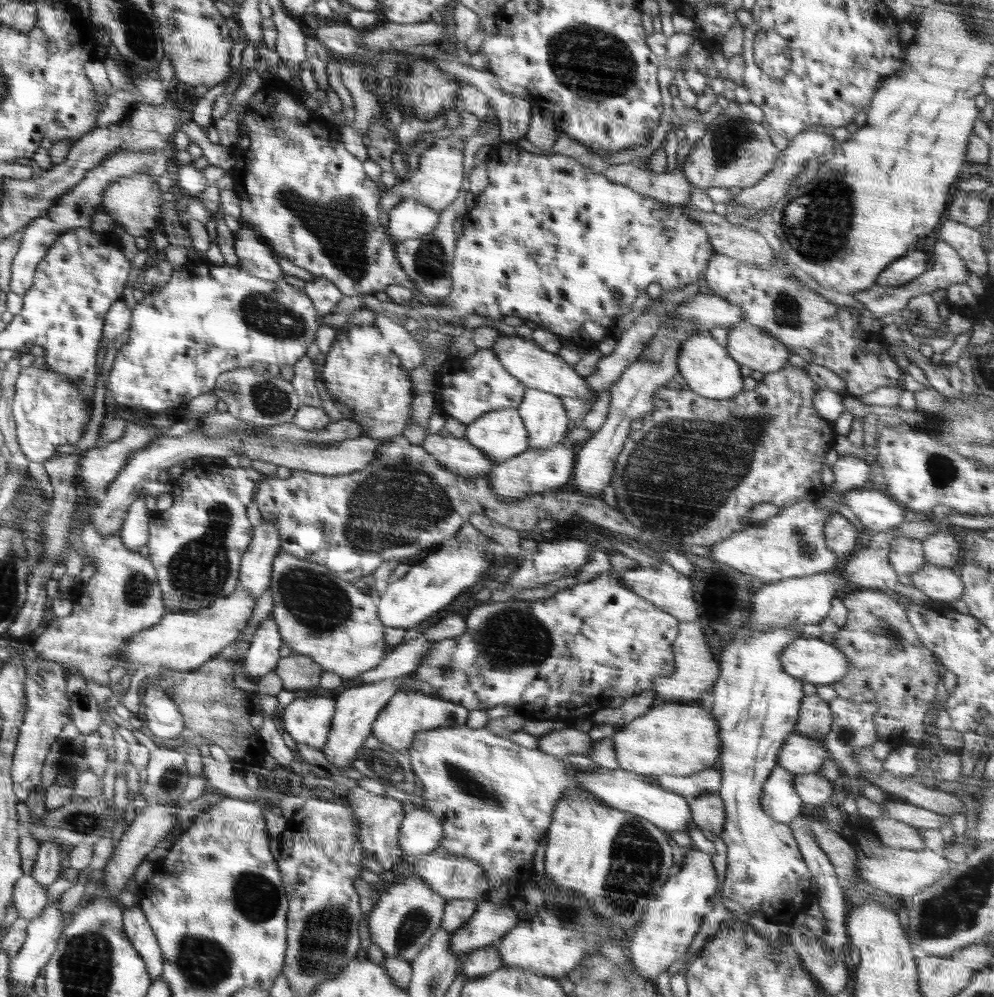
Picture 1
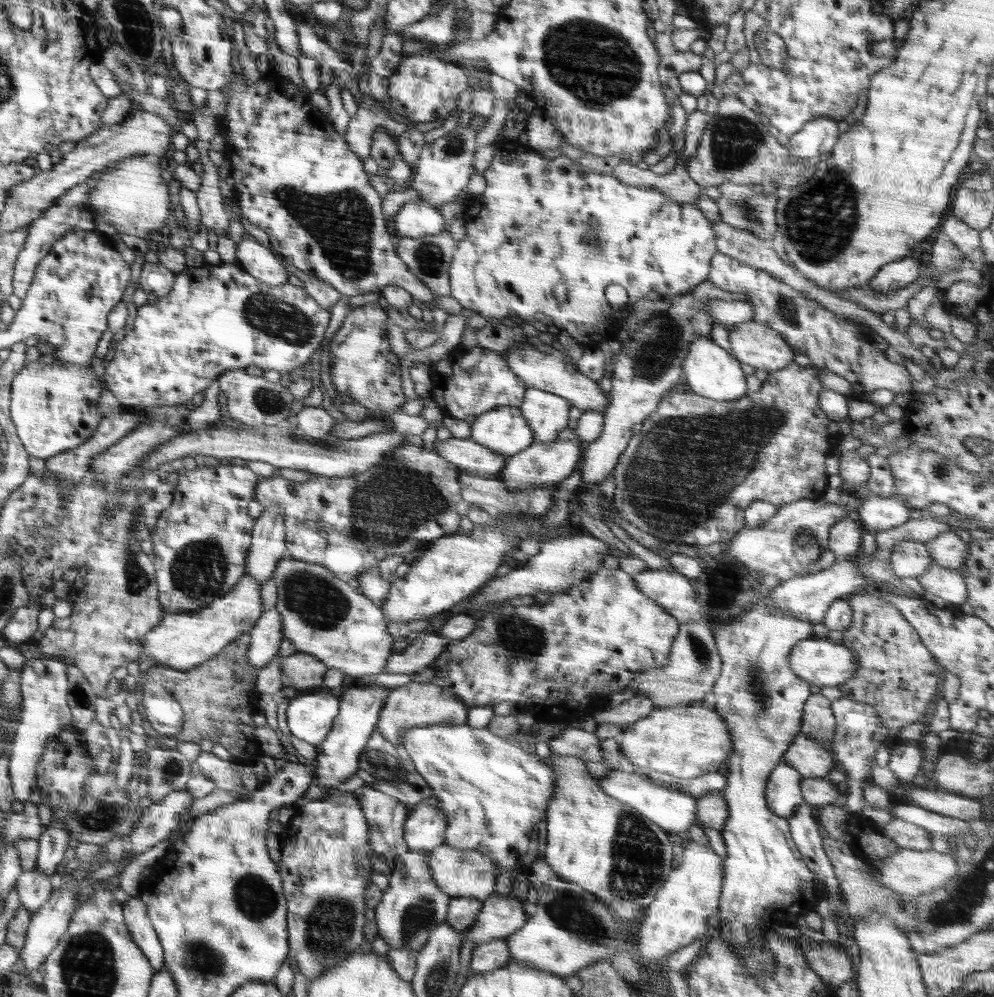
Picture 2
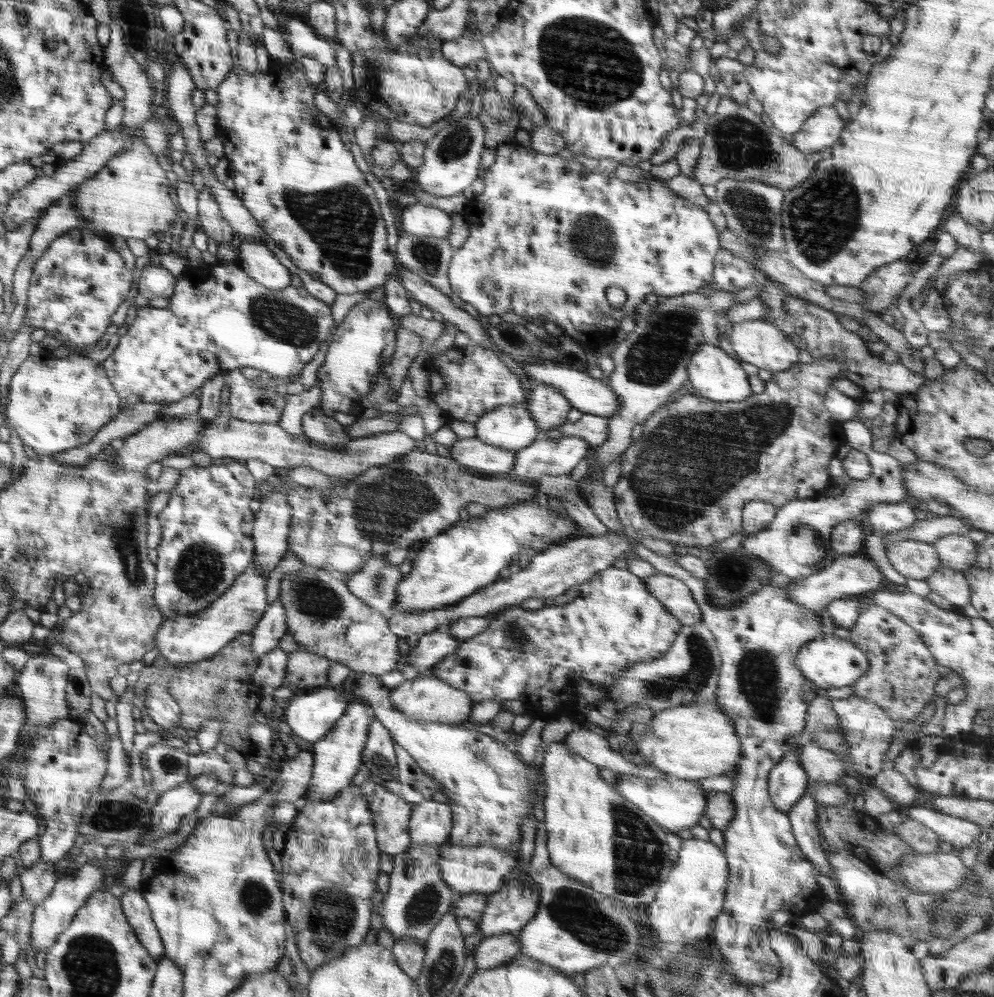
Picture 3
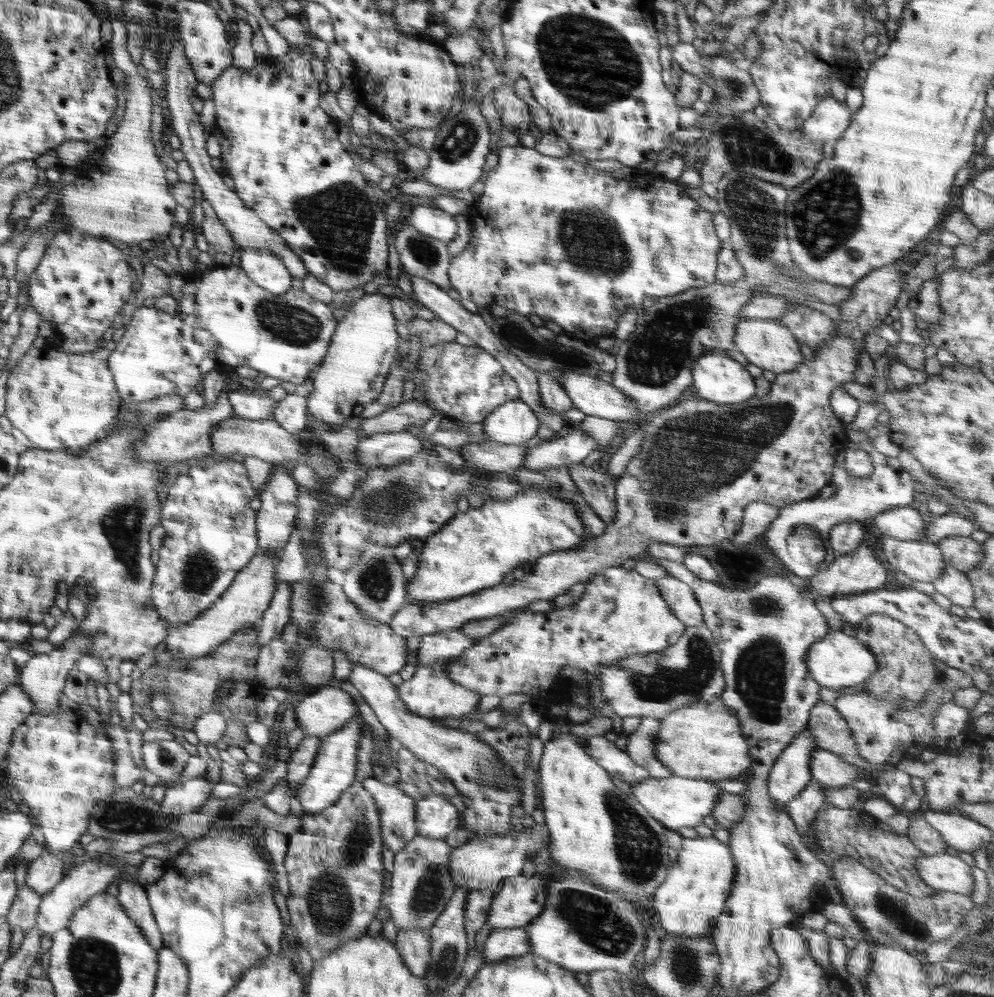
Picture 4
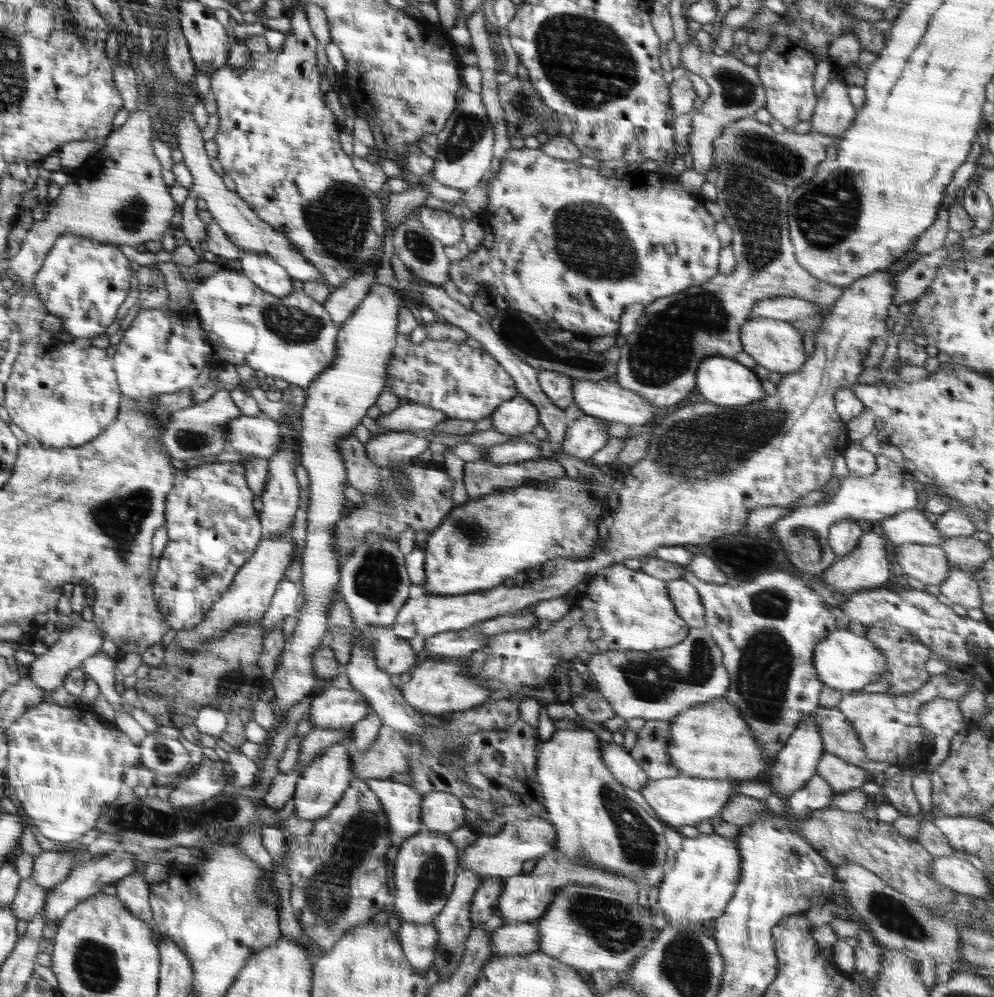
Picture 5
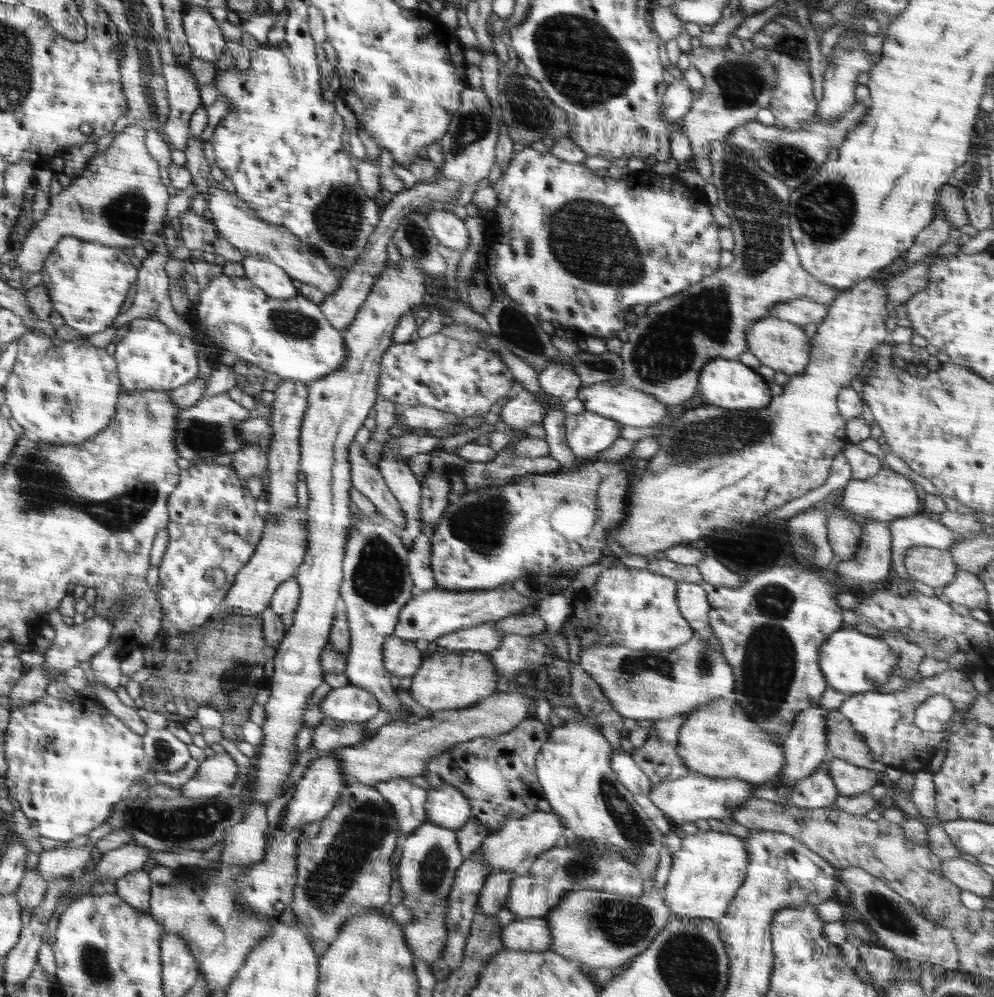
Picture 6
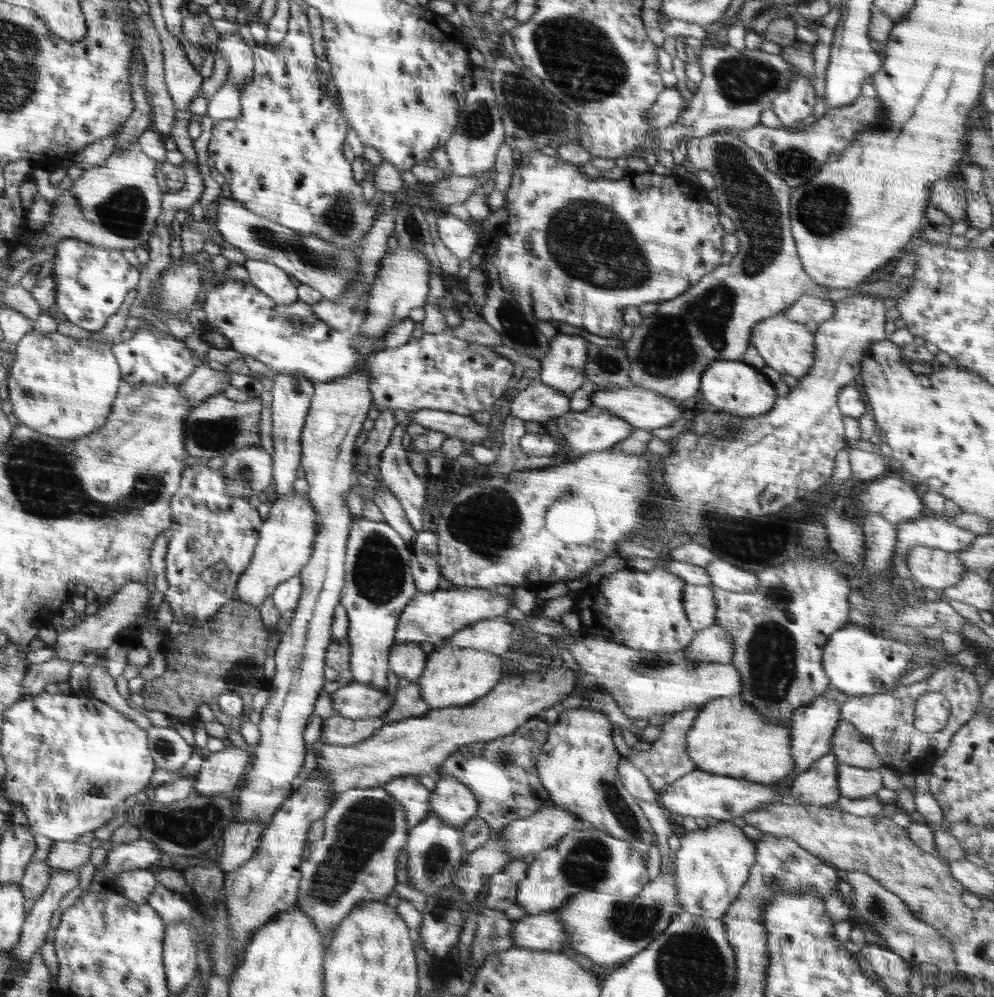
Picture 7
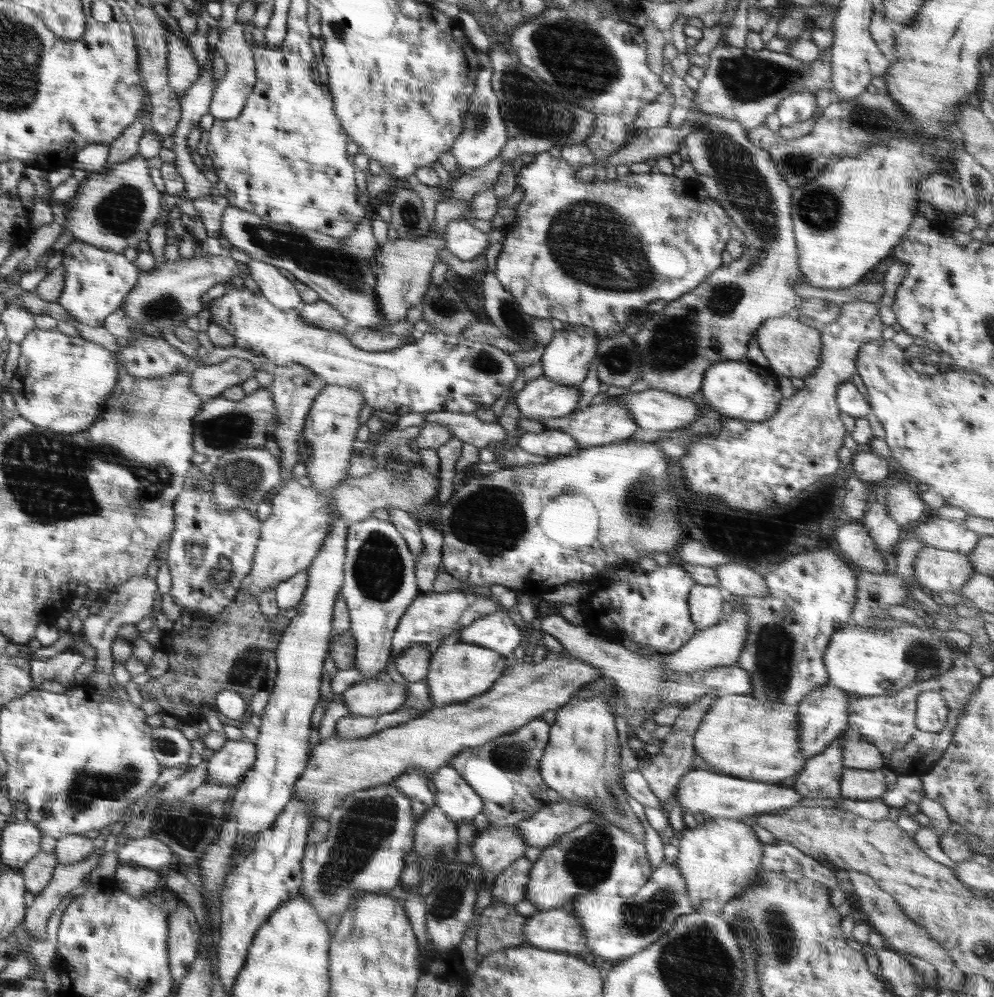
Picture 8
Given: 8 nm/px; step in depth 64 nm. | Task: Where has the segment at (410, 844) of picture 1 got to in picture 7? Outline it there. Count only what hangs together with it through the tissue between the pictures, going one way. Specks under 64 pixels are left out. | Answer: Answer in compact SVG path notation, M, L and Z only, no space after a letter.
M440 774L431 794L429 810L454 828L462 829L476 815L478 799L451 774Z

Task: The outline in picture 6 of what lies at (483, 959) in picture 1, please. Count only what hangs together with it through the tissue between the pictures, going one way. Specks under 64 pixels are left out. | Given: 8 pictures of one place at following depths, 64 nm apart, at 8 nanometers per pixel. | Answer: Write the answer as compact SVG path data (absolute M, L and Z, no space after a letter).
M538 916L512 921L502 930L503 948L526 952L548 951L552 931L547 917Z

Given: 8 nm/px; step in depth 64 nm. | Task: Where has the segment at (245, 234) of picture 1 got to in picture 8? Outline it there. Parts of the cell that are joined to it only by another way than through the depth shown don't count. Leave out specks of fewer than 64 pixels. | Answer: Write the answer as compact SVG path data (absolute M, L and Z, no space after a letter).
M250 260L249 275L264 295L278 310L298 309L304 304L293 283L280 273L280 268L260 260Z

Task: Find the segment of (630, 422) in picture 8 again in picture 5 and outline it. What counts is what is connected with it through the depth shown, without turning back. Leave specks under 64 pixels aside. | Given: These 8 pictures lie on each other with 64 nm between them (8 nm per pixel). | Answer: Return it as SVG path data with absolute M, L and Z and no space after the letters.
M588 415L570 420L566 436L561 442L562 450L570 457L587 462L608 442L609 434L605 422L602 418Z

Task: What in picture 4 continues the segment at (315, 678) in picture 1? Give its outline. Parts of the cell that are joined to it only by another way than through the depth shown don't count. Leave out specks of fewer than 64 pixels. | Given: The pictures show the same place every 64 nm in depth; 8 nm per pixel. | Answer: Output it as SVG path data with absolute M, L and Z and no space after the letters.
M310 645L298 656L298 677L306 685L326 686L333 683L333 653L325 647Z

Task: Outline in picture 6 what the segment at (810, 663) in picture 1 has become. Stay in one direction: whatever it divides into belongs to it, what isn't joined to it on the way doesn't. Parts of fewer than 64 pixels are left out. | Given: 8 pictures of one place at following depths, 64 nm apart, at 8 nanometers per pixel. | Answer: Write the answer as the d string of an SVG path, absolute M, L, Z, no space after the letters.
M843 626L833 632L820 649L819 670L830 687L846 695L879 692L898 664L898 655L880 638L860 633L854 626Z

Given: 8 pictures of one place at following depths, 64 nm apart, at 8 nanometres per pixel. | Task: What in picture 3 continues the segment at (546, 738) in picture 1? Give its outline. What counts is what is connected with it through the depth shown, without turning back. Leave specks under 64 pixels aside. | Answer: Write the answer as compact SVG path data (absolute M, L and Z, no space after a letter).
M577 728L563 740L570 752L579 754L588 762L609 768L618 775L638 775L648 780L665 780L668 775L650 765L628 763L621 755L621 750L613 750L610 740L594 734L587 729Z

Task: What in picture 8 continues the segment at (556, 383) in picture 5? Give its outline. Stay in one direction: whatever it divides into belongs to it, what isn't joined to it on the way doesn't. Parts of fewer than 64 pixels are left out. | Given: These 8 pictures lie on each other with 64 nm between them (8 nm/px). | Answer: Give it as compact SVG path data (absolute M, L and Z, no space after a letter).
M565 324L564 329L555 331L551 341L545 346L541 357L543 374L558 384L580 386L586 378L591 360L598 357L601 346L599 336L591 328L584 325Z

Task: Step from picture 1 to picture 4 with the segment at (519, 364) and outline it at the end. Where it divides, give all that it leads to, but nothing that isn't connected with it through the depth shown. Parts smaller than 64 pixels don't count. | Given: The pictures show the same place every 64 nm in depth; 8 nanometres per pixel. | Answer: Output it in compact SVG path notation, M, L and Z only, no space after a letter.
M574 371L548 373L561 382L566 394L572 399L573 407L588 416L634 422L634 426L647 420L646 416L641 416L635 402L612 386L612 383Z

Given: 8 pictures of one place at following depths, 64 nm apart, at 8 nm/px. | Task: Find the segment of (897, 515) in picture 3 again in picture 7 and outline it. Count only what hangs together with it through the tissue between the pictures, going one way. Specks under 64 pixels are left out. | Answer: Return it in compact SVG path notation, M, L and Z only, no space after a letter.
M939 516L935 517L920 517L912 520L905 520L896 525L896 548L895 554L891 560L891 569L898 573L902 578L902 585L905 592L908 592L909 597L916 593L914 580L911 578L912 574L905 564L905 556L911 549L916 546L924 546L928 548L937 548L946 552L956 553L962 549L966 549L972 542L975 541L976 534L966 530L953 522L948 522L946 518Z

